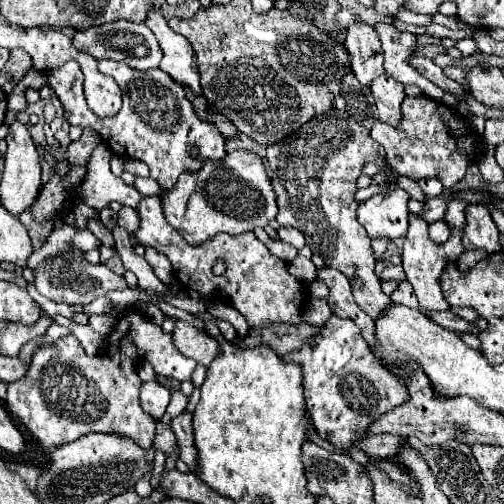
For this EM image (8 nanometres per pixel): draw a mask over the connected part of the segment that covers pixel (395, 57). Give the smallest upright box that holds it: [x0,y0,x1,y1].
[375,24,445,102]

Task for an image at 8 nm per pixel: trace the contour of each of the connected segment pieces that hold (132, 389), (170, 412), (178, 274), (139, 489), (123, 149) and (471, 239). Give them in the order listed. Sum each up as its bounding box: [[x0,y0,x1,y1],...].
[[7,308,197,450],[163,392,189,424],[135,196,305,328],[135,471,153,498],[49,62,225,190],[463,204,499,254]]

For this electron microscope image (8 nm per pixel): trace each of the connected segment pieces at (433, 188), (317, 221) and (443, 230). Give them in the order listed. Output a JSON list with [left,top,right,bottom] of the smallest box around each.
[[419,178,443,198],[267,116,391,318],[429,220,447,242]]

